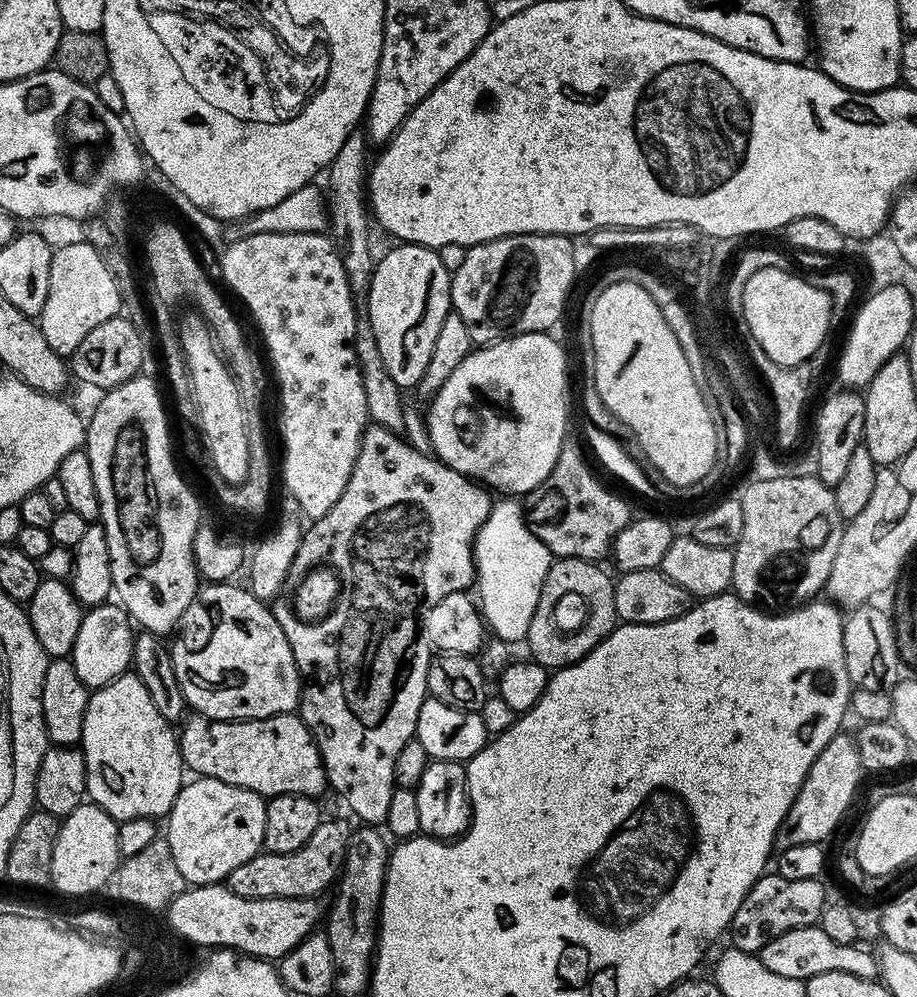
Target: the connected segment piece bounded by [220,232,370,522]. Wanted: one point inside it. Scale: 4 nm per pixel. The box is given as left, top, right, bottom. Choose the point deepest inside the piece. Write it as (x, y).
(294, 283)

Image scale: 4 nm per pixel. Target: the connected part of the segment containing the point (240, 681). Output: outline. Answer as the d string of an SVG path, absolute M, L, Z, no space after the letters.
M236 582L205 583L198 593L198 604L212 612L212 633L208 641L204 645L192 645L190 637L180 636L170 644L174 674L178 674L178 686L182 686L185 705L209 720L261 720L295 713L302 687L300 672L290 642L286 642L286 634L282 634L282 626L278 626L271 607L247 587L239 588Z

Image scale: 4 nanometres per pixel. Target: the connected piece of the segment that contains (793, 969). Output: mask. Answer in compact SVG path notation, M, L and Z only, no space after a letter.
M811 924L798 930L786 930L786 934L778 934L778 938L774 938L774 942L766 942L766 946L762 946L758 955L762 966L766 966L766 970L770 970L774 974L782 974L782 978L805 981L814 974L849 972L871 980L878 972L877 957L860 947L859 943L834 942L834 938L827 936L826 930Z

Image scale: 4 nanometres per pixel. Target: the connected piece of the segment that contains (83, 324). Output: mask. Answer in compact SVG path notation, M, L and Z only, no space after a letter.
M87 243L62 246L55 249L50 262L50 290L46 294L46 306L42 306L38 323L42 338L62 358L72 352L94 330L110 318L121 315L122 303L114 281L106 270L98 253Z

